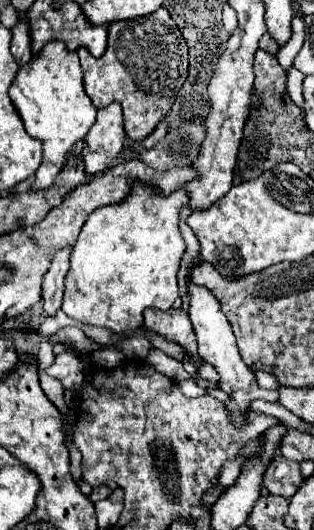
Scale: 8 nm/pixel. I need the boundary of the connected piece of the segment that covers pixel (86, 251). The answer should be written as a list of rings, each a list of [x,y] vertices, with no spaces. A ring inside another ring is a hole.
[[[134,183],[134,191],[124,203],[96,209],[72,247],[62,311],[84,325],[130,335],[142,327],[146,307],[170,309],[180,297],[176,275],[186,243],[178,229],[178,211],[186,203],[188,197],[182,189],[162,197],[152,187]]]

